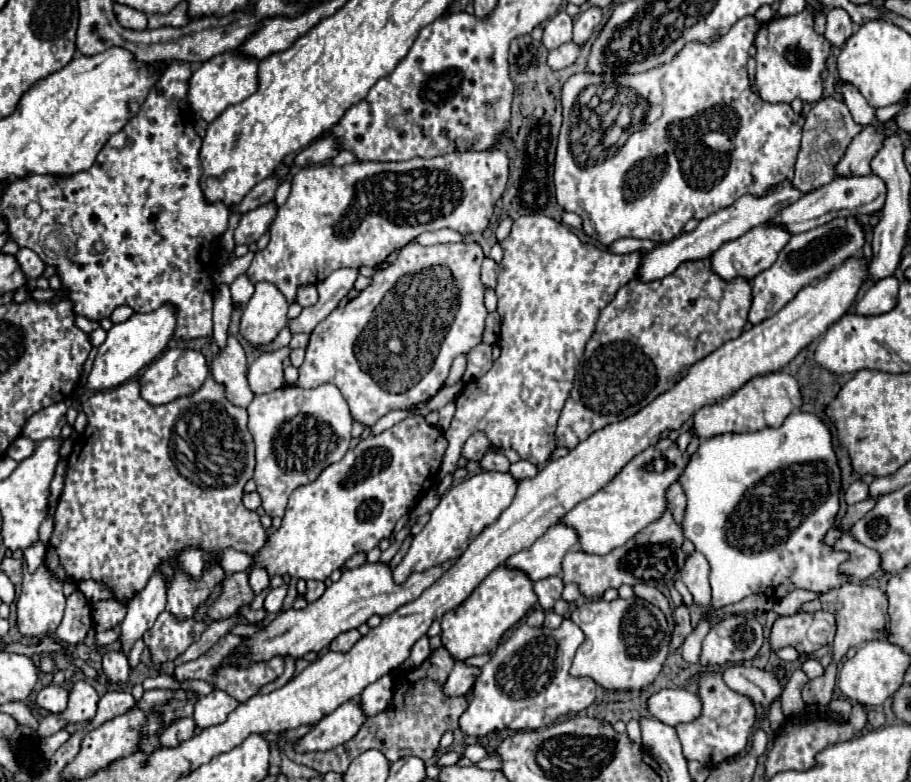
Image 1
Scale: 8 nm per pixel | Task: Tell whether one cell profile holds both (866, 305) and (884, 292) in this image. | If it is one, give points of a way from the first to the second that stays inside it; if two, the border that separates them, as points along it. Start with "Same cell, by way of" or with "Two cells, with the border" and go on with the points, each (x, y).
Same cell, by way of (875, 296)

